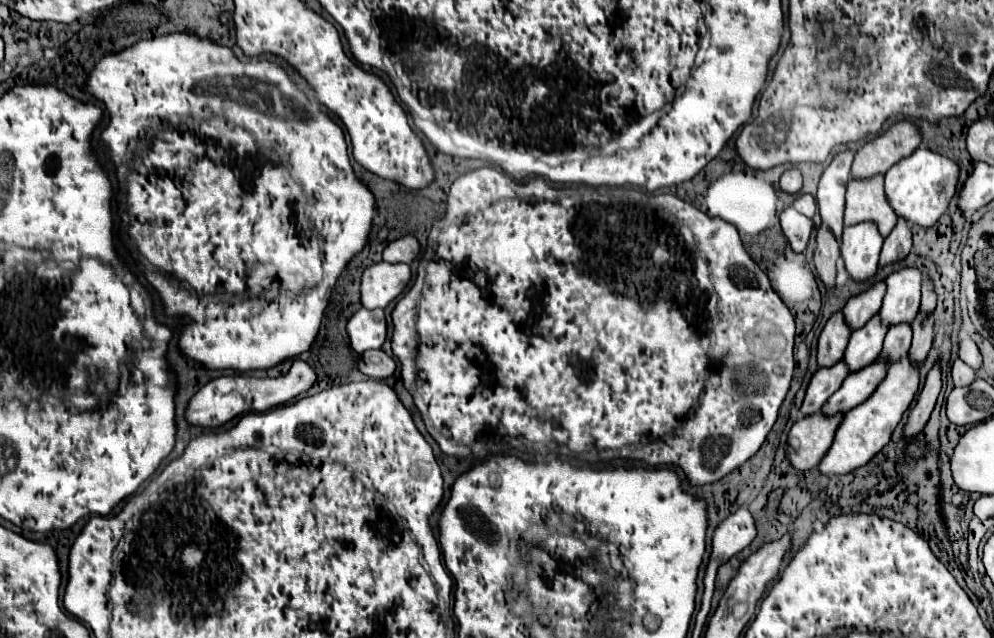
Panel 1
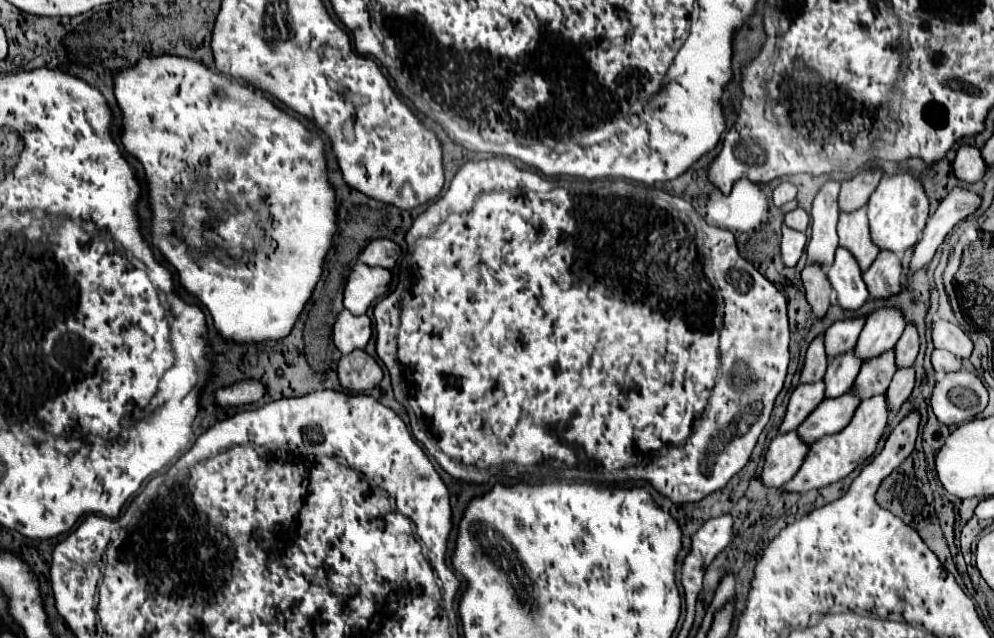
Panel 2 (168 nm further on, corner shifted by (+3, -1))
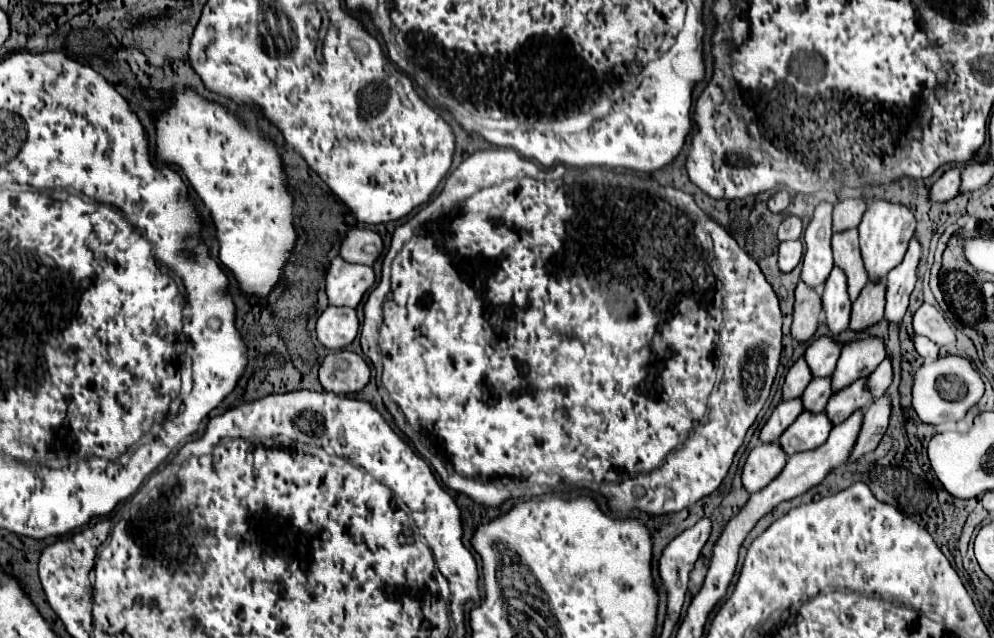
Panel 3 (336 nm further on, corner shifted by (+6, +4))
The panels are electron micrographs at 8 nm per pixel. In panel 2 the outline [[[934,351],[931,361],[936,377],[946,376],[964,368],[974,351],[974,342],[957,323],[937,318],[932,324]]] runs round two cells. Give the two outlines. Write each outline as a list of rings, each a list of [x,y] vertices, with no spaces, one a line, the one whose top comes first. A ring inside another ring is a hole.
[[[937,318],[932,328],[934,348],[948,351],[958,359],[968,361],[974,351],[974,342],[959,324]]]
[[[935,348],[931,354],[936,377],[943,377],[948,373],[961,371],[965,366],[965,361],[958,359],[958,357],[948,351]]]

